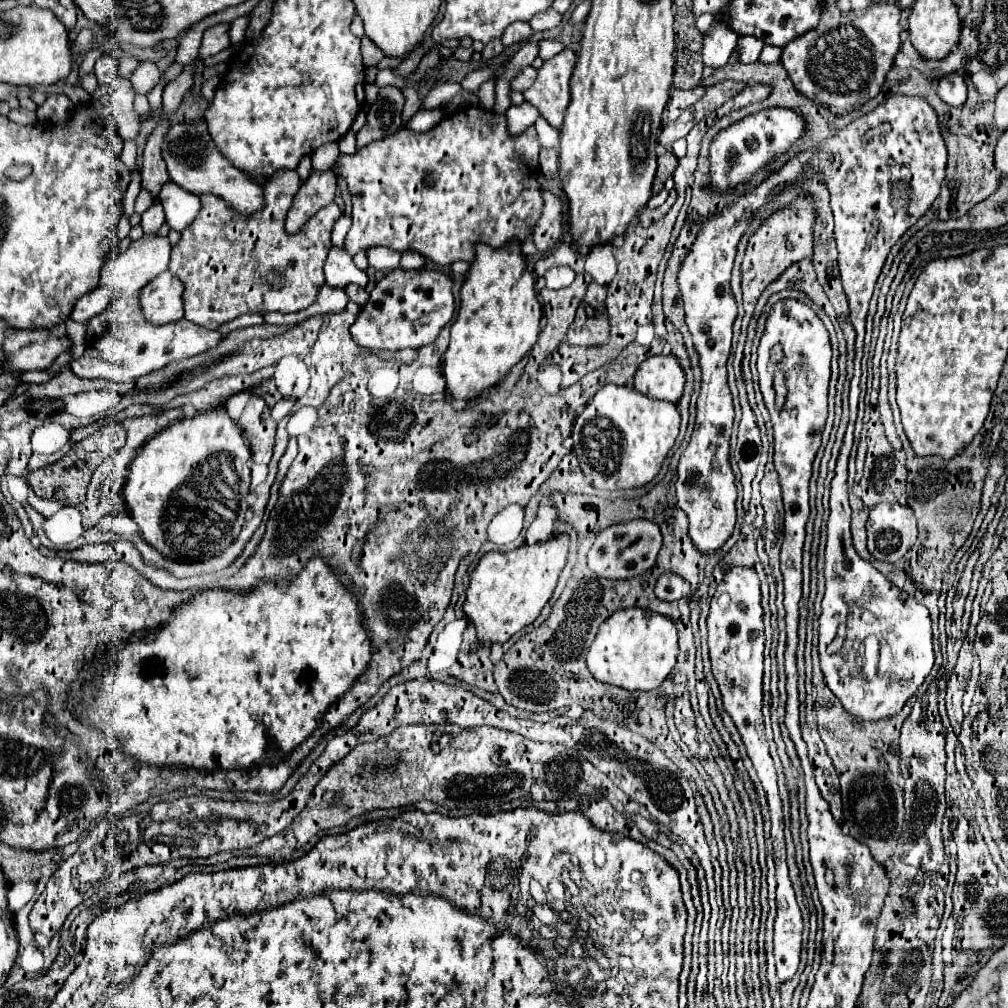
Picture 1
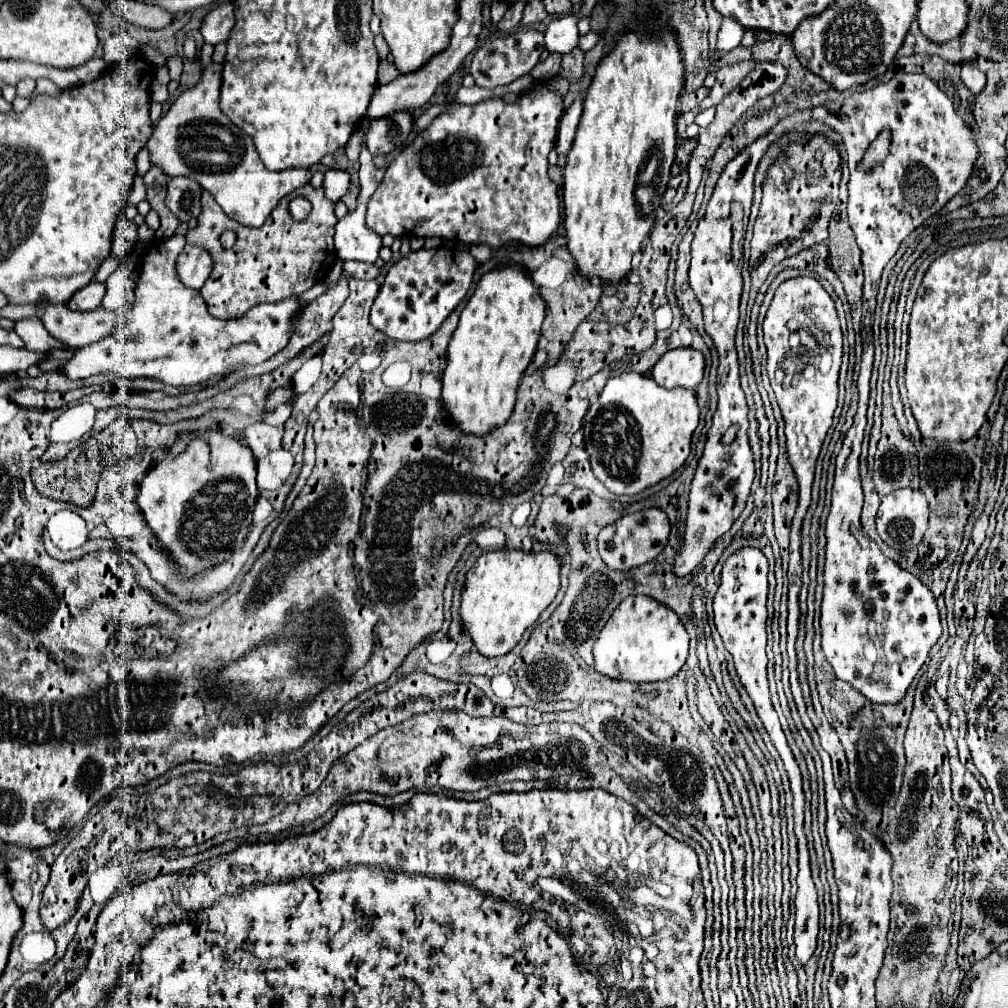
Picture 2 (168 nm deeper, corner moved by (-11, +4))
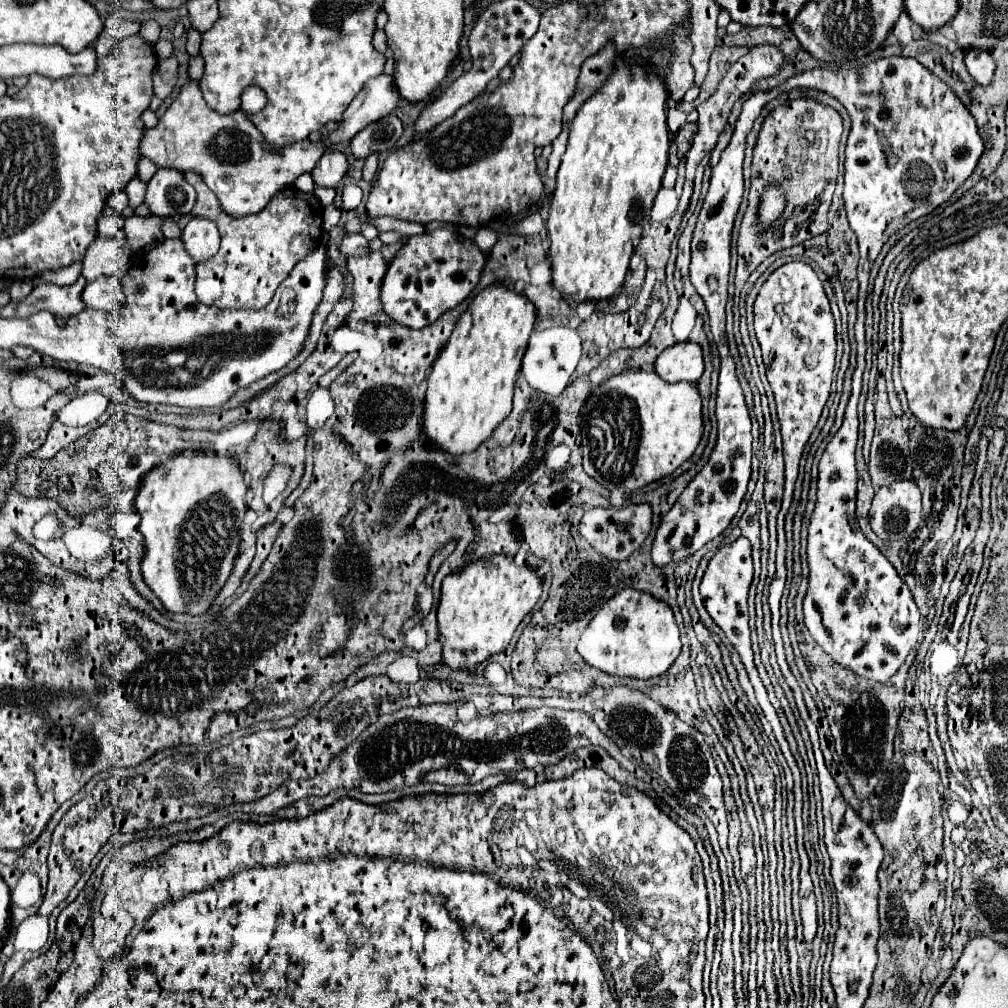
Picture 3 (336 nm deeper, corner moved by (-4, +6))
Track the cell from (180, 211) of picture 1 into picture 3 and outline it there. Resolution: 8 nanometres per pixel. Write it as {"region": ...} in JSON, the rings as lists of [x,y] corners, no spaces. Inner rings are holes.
{"region":[[[161,168],[147,184],[145,204],[149,206],[151,214],[157,216],[183,216],[189,214],[195,204],[195,190],[181,172]]]}

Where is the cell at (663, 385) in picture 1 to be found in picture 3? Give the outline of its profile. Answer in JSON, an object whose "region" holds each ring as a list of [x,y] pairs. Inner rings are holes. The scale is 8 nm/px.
{"region":[[[679,342],[659,354],[655,372],[665,382],[697,382],[703,374],[703,352],[697,342]]]}

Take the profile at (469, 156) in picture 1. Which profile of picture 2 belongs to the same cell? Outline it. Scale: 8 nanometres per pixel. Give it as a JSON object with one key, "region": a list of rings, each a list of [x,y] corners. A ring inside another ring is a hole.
{"region":[[[544,84],[534,86],[528,94],[518,96],[514,104],[506,104],[502,100],[488,100],[478,102],[474,106],[460,106],[452,102],[452,112],[444,112],[436,116],[428,128],[424,128],[414,142],[396,156],[396,160],[386,168],[384,178],[374,192],[374,196],[368,202],[366,212],[366,226],[374,230],[376,234],[392,234],[392,236],[418,236],[423,238],[438,236],[442,239],[458,238],[464,244],[486,244],[492,250],[500,250],[508,242],[522,242],[526,246],[542,246],[546,244],[560,226],[560,198],[558,198],[558,186],[548,178],[548,154],[554,148],[556,134],[558,134],[558,120],[562,116],[562,98],[558,94],[552,94]]]}

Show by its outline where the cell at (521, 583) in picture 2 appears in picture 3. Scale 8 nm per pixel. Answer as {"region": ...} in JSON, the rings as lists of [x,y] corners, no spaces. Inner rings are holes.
{"region":[[[481,558],[457,572],[445,576],[441,602],[437,606],[439,642],[443,644],[441,664],[473,672],[489,656],[503,652],[519,622],[533,610],[541,596],[541,578],[529,566],[517,566],[513,558]]]}

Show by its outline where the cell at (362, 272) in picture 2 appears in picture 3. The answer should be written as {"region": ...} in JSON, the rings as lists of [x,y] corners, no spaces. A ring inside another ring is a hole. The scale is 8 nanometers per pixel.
{"region":[[[345,234],[341,242],[341,252],[345,256],[363,256],[369,252],[369,242],[359,234]]]}

